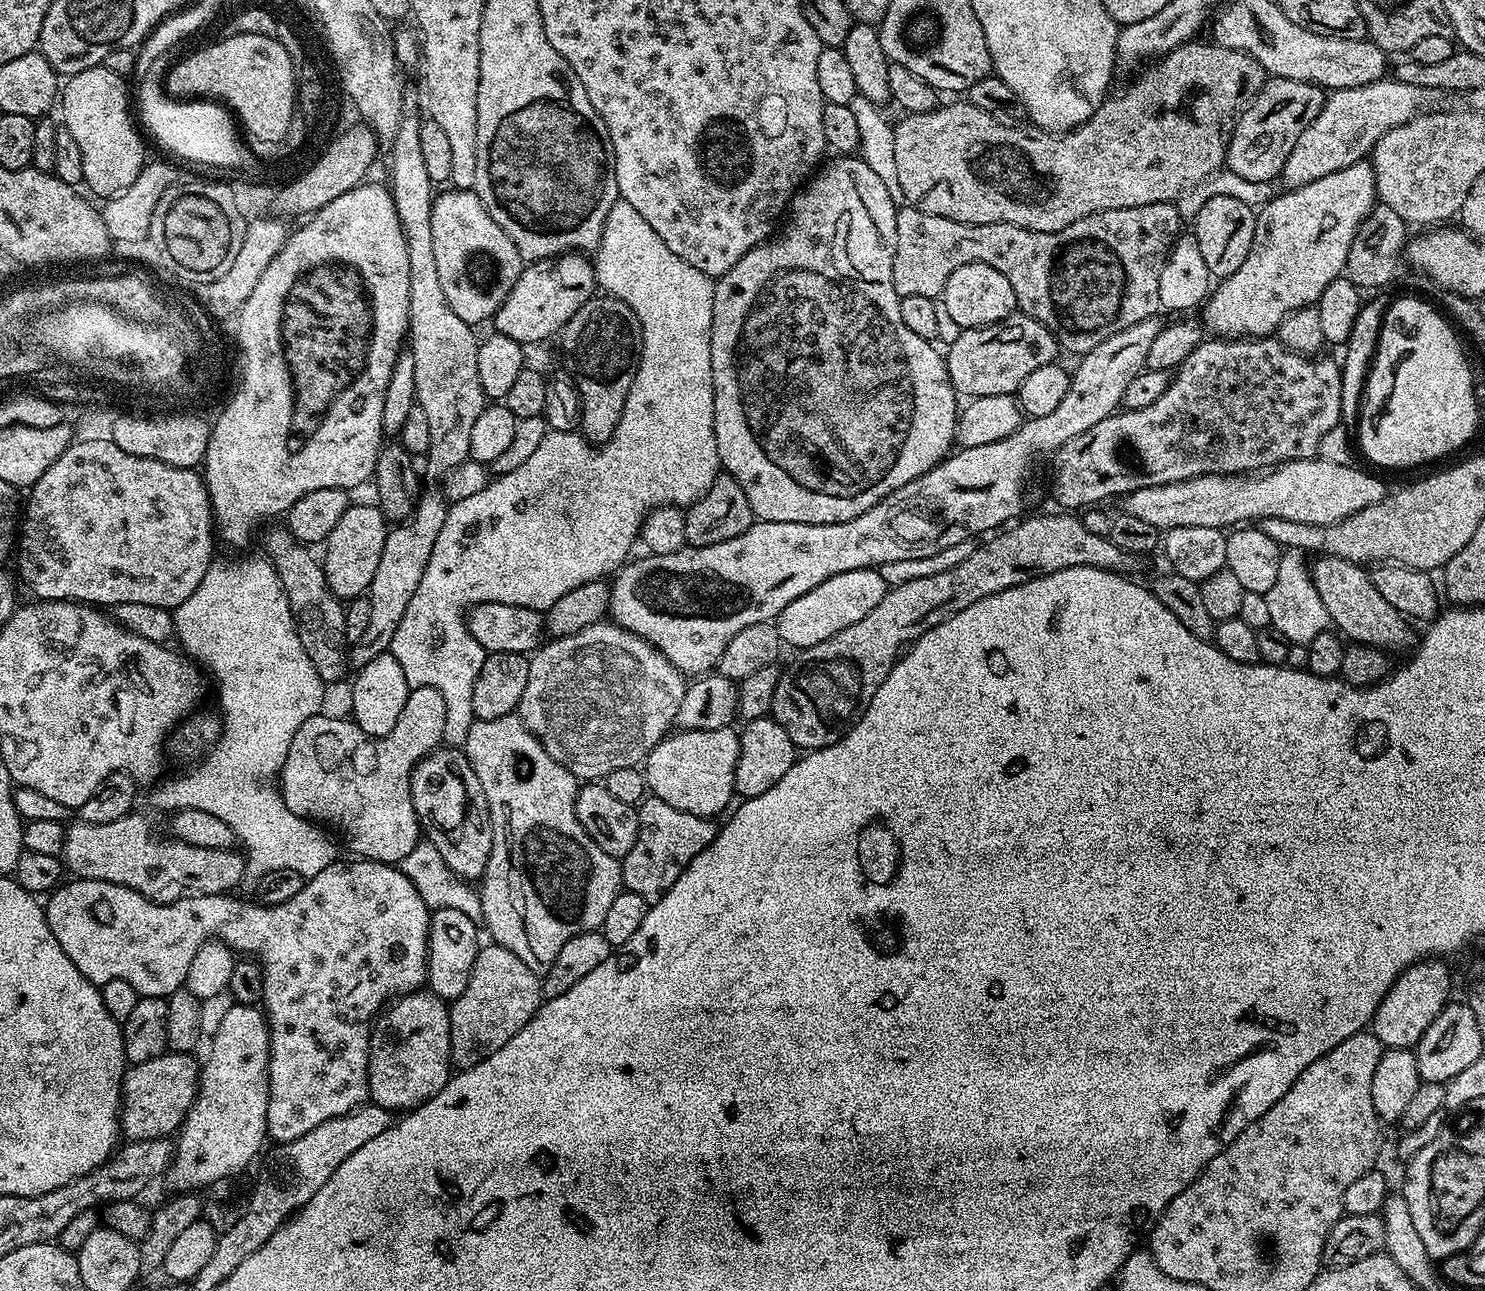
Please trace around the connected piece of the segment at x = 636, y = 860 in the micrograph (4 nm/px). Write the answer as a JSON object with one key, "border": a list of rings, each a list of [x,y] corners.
{"border":[[[653,795],[640,801],[638,811],[640,829],[634,846],[630,846],[622,858],[622,884],[627,891],[642,894],[644,900],[655,902],[674,886],[685,866],[714,842],[718,824],[715,819],[678,810],[670,806],[670,802],[662,802],[662,798]]]}

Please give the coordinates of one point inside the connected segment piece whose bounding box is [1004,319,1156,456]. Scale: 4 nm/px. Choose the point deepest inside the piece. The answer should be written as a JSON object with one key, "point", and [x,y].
{"point":[1095,391]}

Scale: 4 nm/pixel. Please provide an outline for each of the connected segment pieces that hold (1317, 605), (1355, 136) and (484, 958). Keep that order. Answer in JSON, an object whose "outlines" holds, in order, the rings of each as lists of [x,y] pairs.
{"outlines":[[[[1285,547],[1276,561],[1274,582],[1264,591],[1264,597],[1270,610],[1271,627],[1291,643],[1308,645],[1318,634],[1329,631],[1330,621],[1312,581],[1309,561],[1304,561],[1304,558],[1305,553],[1300,549]]],[[[1395,78],[1375,80],[1366,86],[1353,88],[1337,88],[1327,93],[1323,108],[1305,123],[1300,135],[1296,137],[1288,155],[1284,157],[1282,180],[1288,183],[1289,189],[1299,188],[1301,184],[1309,184],[1318,178],[1326,178],[1326,174],[1334,174],[1338,170],[1347,168],[1353,163],[1352,155],[1356,152],[1356,143],[1364,136],[1367,128],[1373,128],[1376,134],[1383,134],[1390,128],[1405,124],[1419,111],[1420,103],[1424,100],[1425,93],[1414,85],[1406,85]]],[[[495,942],[489,945],[489,948],[487,945],[477,952],[466,990],[462,990],[457,1000],[451,1001],[448,1009],[452,1063],[460,1070],[472,1068],[478,1062],[490,1058],[494,1050],[502,1050],[502,1046],[506,1046],[506,1042],[510,1042],[510,1038],[514,1038],[514,1034],[518,1034],[518,1030],[522,1030],[526,1022],[530,1022],[542,1003],[541,977],[532,972],[530,966],[526,966],[526,962],[522,962],[522,958],[518,958],[518,954],[514,954],[509,948]]]]}

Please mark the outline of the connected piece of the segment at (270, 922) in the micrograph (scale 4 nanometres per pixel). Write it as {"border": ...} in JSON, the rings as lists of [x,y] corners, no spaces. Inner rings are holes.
{"border":[[[352,858],[349,864],[332,864],[328,862],[319,869],[321,871],[313,880],[309,879],[302,890],[292,893],[289,900],[281,904],[235,900],[232,896],[184,896],[173,904],[155,904],[144,897],[143,891],[129,888],[126,884],[115,884],[109,880],[73,879],[73,884],[60,888],[49,900],[46,900],[48,923],[56,933],[59,942],[80,967],[80,971],[93,984],[102,986],[114,978],[122,978],[134,985],[141,996],[169,997],[173,992],[185,987],[190,964],[194,962],[194,954],[213,938],[223,942],[240,954],[255,958],[264,969],[263,1011],[268,1022],[268,1136],[276,1142],[297,1140],[302,1134],[310,1134],[314,1126],[322,1126],[330,1118],[344,1116],[359,1108],[369,1099],[368,1094],[368,1055],[372,1049],[372,1029],[382,1011],[389,1002],[408,995],[410,992],[423,989],[428,978],[428,925],[430,909],[418,894],[414,882],[395,863],[384,863],[371,858]]]}

